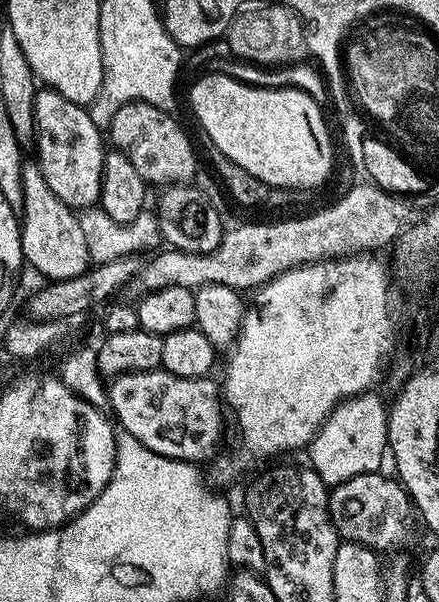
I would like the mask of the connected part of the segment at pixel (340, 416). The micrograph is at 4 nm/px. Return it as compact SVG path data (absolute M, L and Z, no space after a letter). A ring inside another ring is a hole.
M376 391L345 399L332 410L308 447L310 465L324 483L333 487L362 473L381 470L388 449L387 404Z

